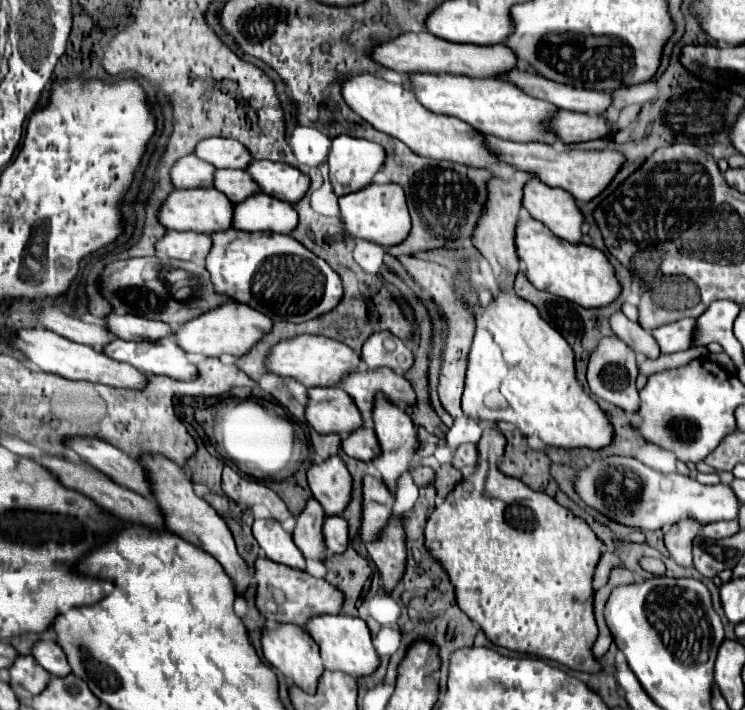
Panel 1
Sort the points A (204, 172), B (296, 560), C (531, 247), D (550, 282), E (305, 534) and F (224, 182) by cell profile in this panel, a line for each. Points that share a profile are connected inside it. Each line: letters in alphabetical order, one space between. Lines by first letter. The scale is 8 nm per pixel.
A
B
C D
E
F

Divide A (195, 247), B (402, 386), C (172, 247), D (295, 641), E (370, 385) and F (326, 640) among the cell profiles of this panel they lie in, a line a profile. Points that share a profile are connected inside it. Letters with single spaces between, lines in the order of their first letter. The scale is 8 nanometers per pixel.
A C
B E
D
F

